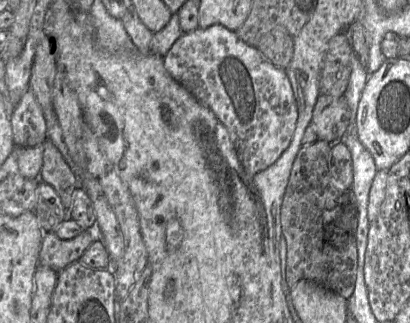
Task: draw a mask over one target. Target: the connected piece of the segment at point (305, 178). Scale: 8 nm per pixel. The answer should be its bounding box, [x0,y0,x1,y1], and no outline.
[281,140,358,299]

